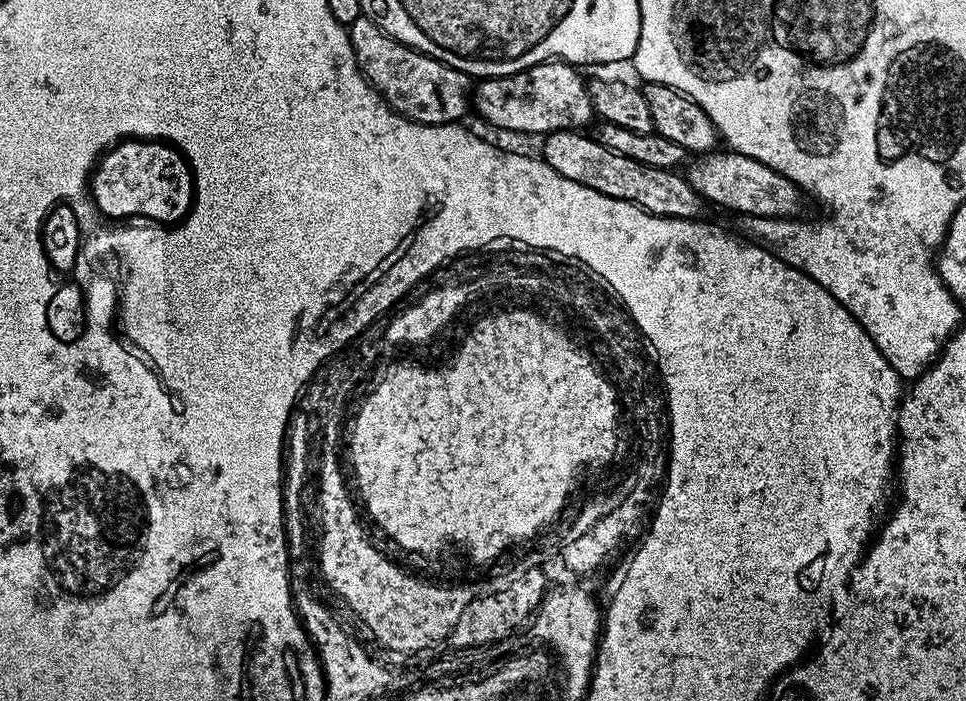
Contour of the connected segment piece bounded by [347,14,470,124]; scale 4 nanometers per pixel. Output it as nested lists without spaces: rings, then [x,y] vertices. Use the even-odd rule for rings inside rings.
[[[363,14],[347,25],[347,29],[352,55],[358,62],[360,73],[395,112],[417,124],[451,124],[459,121],[467,108],[469,111],[470,80],[464,73],[388,36]]]

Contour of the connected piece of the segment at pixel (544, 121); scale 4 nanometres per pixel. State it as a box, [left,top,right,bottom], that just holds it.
[474,60,594,134]

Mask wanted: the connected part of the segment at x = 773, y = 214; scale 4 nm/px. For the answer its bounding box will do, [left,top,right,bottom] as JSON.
[687,150,805,220]

